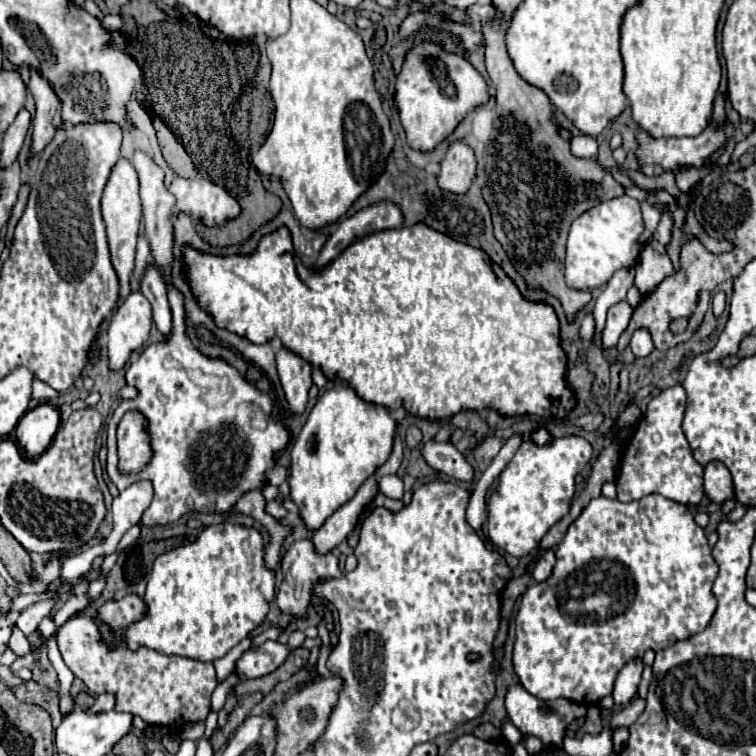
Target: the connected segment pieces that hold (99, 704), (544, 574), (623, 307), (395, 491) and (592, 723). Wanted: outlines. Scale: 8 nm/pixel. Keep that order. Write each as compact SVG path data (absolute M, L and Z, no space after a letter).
M98 695L94 705L88 709L88 713L92 713L92 715L94 713L106 713L110 709L114 709L114 697L112 695Z
M548 549L548 551L540 557L540 561L536 563L536 567L534 567L534 571L532 571L532 577L534 577L536 581L544 581L544 579L548 579L548 575L550 575L552 569L554 569L554 563L556 563L554 551Z
M620 301L616 305L612 305L608 309L608 319L606 319L606 327L602 331L602 343L604 347L614 347L622 335L622 331L628 327L632 315L632 307L628 305L628 301Z
M384 475L384 477L380 479L380 483L378 483L378 489L380 489L384 495L392 497L392 499L402 499L404 483L402 483L402 479L400 479L398 475Z
M592 705L592 707L588 709L586 723L584 723L584 725L578 729L578 733L576 733L576 739L582 739L586 733L590 733L590 735L600 735L602 729L604 729L604 725L602 725L602 721L600 721L600 709L598 709L596 705Z

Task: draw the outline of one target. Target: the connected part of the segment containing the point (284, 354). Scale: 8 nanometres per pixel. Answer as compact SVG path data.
M284 345L276 351L276 365L290 409L294 413L302 413L306 409L308 389L312 387L312 365Z

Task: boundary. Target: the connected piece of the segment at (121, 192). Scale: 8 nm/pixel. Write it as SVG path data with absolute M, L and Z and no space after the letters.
M120 159L116 163L116 167L112 169L112 175L110 175L108 185L104 189L104 195L102 195L102 217L104 217L104 223L106 223L112 265L116 269L116 275L118 275L118 281L120 281L120 299L116 303L116 309L118 309L130 293L130 277L134 273L136 235L138 235L140 217L142 217L142 205L140 205L140 195L138 195L138 173L132 167L132 163L126 161L126 159Z

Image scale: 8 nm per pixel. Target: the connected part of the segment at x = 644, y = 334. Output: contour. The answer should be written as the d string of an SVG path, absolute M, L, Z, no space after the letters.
M638 329L634 335L632 335L632 341L630 341L630 349L636 357L646 357L654 345L652 345L652 339L650 339L650 333L646 329Z

